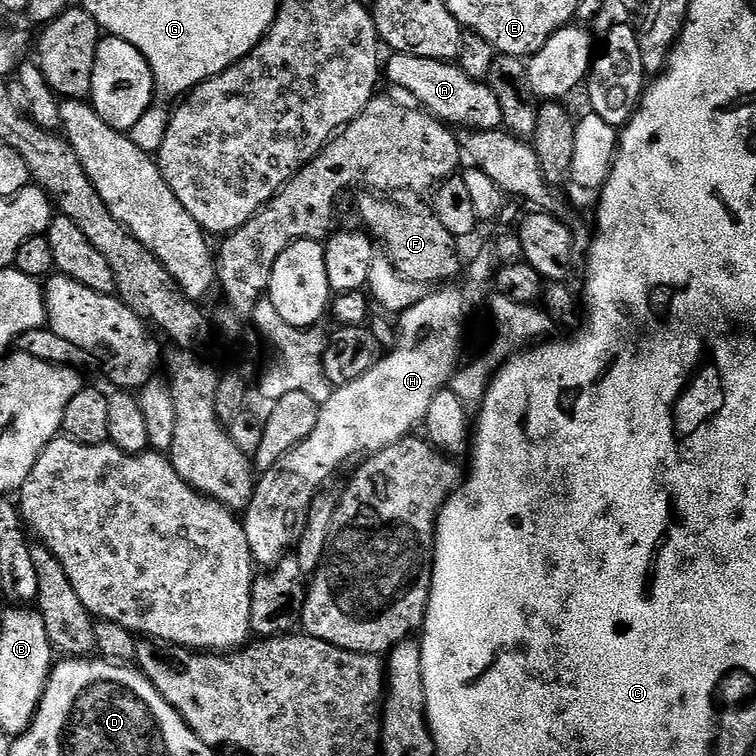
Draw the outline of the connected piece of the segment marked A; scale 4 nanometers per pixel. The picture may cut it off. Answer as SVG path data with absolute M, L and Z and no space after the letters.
M392 54L386 60L386 80L389 80L396 88L409 92L415 103L423 111L430 113L437 120L449 125L461 124L461 129L475 130L477 132L495 132L501 127L500 107L496 105L496 95L488 87L487 83L470 78L461 70L459 63L445 62L443 60L431 60L430 58L418 58L410 54Z

